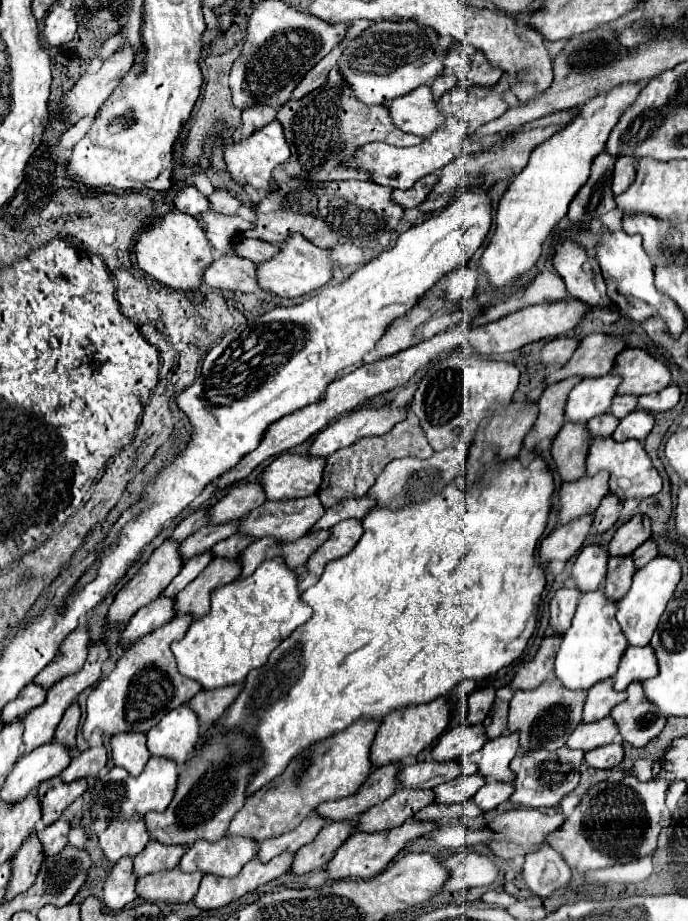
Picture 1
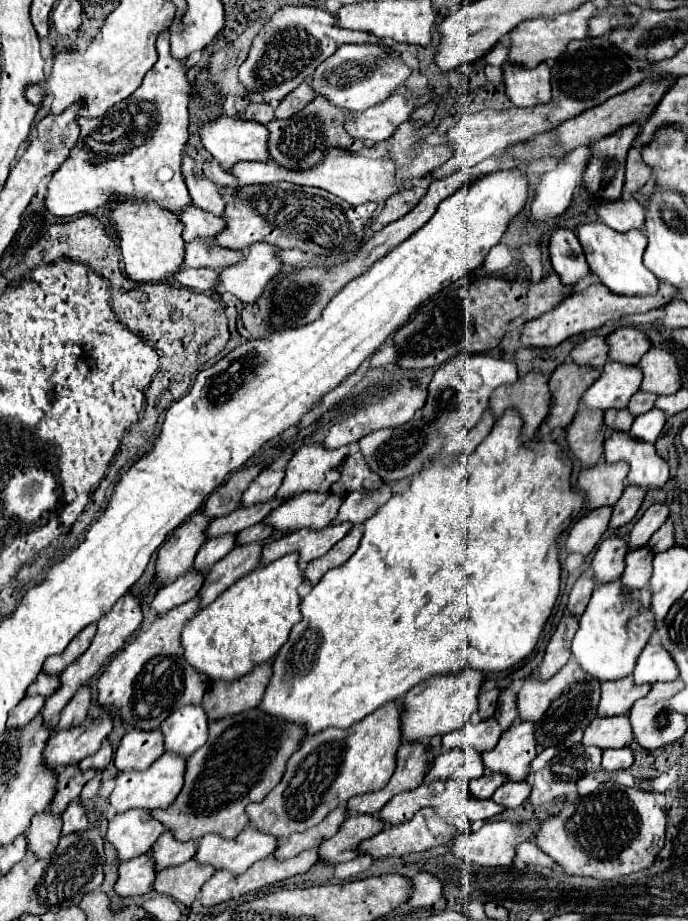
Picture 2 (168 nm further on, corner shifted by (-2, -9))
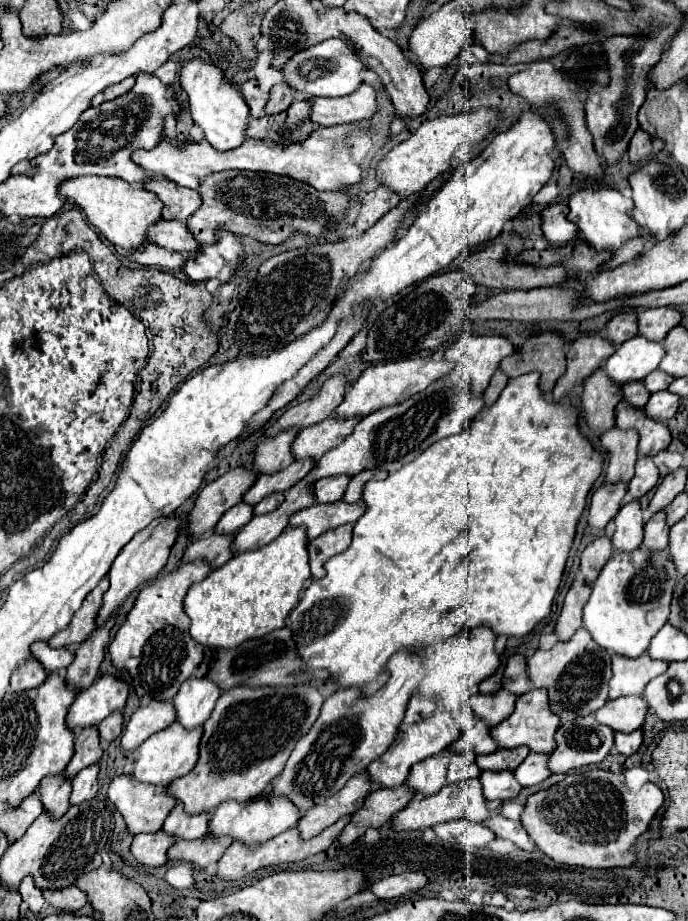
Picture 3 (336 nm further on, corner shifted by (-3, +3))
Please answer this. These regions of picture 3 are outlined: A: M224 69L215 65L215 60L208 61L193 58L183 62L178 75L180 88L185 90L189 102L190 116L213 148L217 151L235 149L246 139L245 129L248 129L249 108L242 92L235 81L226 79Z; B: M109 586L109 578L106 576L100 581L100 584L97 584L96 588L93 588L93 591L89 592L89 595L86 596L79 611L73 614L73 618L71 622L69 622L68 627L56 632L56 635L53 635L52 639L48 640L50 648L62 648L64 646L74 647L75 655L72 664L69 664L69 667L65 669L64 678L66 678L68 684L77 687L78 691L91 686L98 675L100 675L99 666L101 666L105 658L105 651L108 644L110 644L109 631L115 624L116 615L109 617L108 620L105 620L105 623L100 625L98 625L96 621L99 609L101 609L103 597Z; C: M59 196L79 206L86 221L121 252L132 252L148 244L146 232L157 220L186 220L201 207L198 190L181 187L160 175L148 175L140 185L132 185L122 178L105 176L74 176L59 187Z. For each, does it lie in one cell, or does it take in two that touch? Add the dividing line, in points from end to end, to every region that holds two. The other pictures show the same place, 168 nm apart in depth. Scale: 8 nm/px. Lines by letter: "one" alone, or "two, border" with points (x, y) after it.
A: one
B: two, border (98, 626), (86, 638), (73, 646)
C: two, border (139, 186), (152, 191), (159, 198), (163, 205), (160, 210), (162, 218)

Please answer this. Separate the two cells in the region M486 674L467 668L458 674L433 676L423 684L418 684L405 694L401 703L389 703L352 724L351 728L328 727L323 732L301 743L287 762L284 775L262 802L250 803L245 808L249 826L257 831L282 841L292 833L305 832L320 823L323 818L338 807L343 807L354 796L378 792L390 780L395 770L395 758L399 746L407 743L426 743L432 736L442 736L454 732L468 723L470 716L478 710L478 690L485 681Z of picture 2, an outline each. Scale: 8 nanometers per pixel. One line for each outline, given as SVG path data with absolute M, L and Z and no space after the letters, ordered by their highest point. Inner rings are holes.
M467 668L458 674L433 676L411 688L400 703L401 743L426 743L432 736L442 736L464 727L470 716L478 710L478 690L486 677L478 670Z
M392 702L352 724L351 728L328 727L325 731L317 732L315 736L301 743L298 750L290 756L284 775L274 789L264 797L262 802L250 803L245 808L249 826L273 836L279 842L292 833L305 832L313 828L331 810L345 806L352 797L371 794L384 788L395 770L396 754L399 746L402 745L400 716L401 705Z

